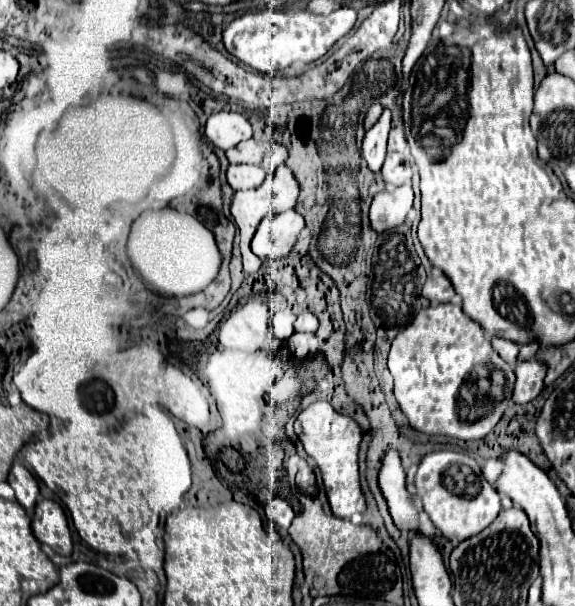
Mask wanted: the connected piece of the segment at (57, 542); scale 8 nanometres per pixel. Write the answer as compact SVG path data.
M41 499L35 507L33 515L33 533L41 543L47 543L59 555L71 555L71 531L67 523L67 515L59 503L53 499Z

